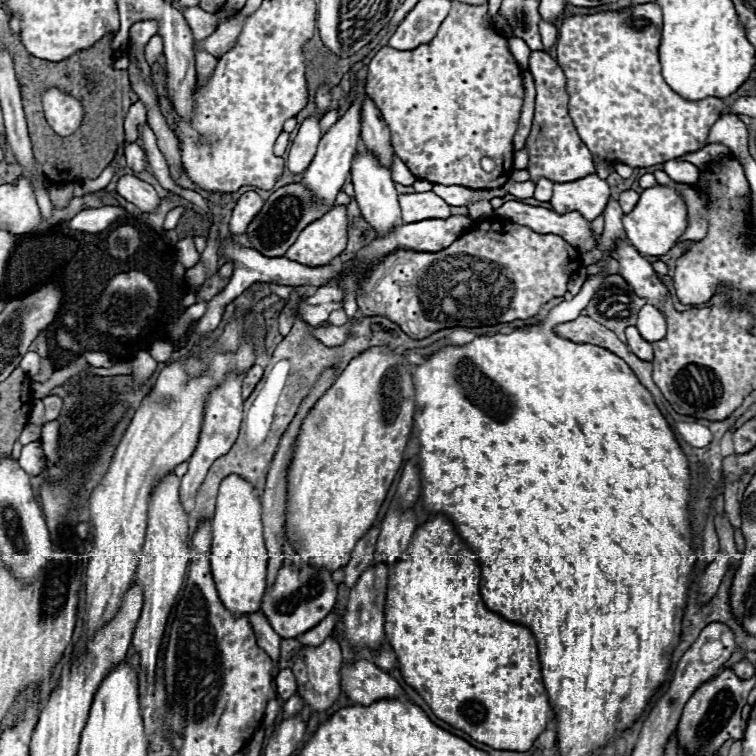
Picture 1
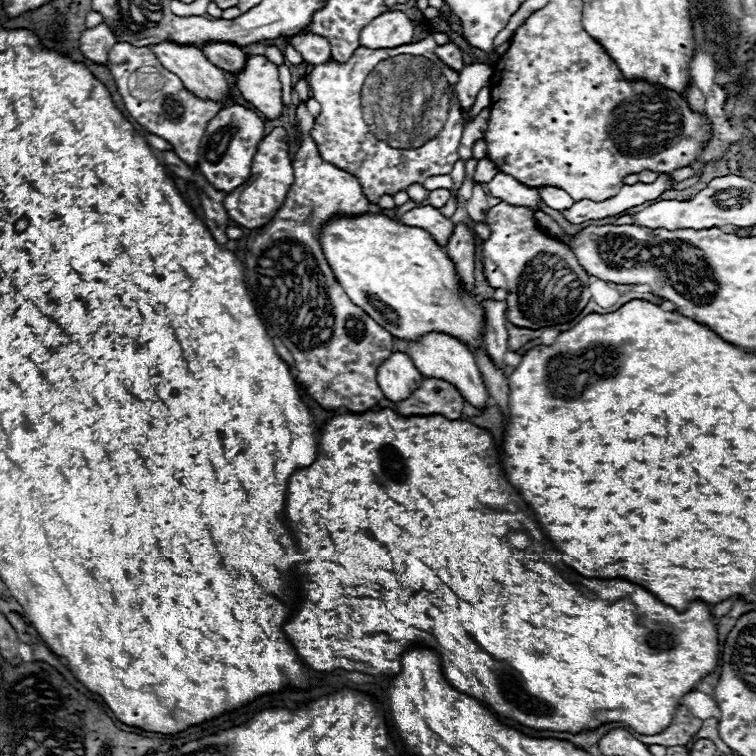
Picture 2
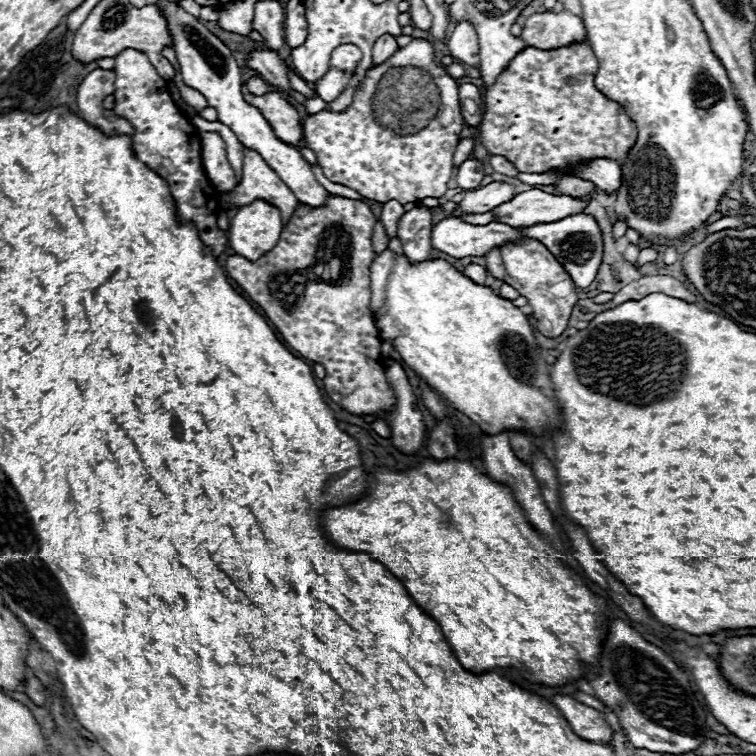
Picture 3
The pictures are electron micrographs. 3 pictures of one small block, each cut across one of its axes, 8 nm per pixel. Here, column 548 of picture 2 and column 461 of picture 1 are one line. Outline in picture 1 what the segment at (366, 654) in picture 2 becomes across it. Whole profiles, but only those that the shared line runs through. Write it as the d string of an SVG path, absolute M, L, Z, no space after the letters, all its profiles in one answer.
M436 516L432 520L428 520L426 524L422 524L414 536L412 536L412 544L408 548L408 552L390 568L390 578L388 578L388 594L386 594L386 624L384 624L384 632L386 638L392 646L392 650L398 656L398 664L400 664L400 672L404 676L404 680L426 700L426 704L432 708L432 712L448 722L450 726L464 730L466 734L470 734L474 740L494 748L494 750L512 750L512 752L526 752L532 748L534 740L540 736L540 732L546 730L546 726L554 720L554 710L548 702L546 696L546 688L542 684L542 674L540 674L540 660L538 660L538 646L536 640L532 636L532 632L516 622L510 622L502 616L498 616L496 612L490 612L478 592L478 582L480 582L480 566L476 564L474 554L466 548L466 544L460 540L460 536L456 534L454 526L450 524L450 520L446 520L444 516Z

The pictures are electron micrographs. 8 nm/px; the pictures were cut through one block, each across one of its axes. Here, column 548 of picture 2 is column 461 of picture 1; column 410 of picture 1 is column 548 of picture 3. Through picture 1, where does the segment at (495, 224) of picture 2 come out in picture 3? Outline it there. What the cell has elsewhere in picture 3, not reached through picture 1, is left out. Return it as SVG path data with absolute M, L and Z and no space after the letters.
M528 238L520 240L518 244L512 244L512 242L504 244L502 260L504 260L504 268L506 268L504 282L510 284L512 288L516 288L520 292L520 296L528 298L528 304L532 306L534 328L540 334L544 334L546 338L560 336L566 330L572 310L578 302L576 284L572 282L572 278L564 270L564 266L548 252L548 248L544 244L540 244L538 240L528 240Z

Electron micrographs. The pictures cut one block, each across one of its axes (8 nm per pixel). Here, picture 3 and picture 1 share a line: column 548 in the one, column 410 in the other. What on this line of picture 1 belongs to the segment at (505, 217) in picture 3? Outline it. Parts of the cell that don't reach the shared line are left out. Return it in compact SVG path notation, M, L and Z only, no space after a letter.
M412 192L412 194L402 194L400 196L400 208L402 208L402 220L408 222L418 222L418 220L428 220L428 218L450 218L450 206L436 196L434 192Z

